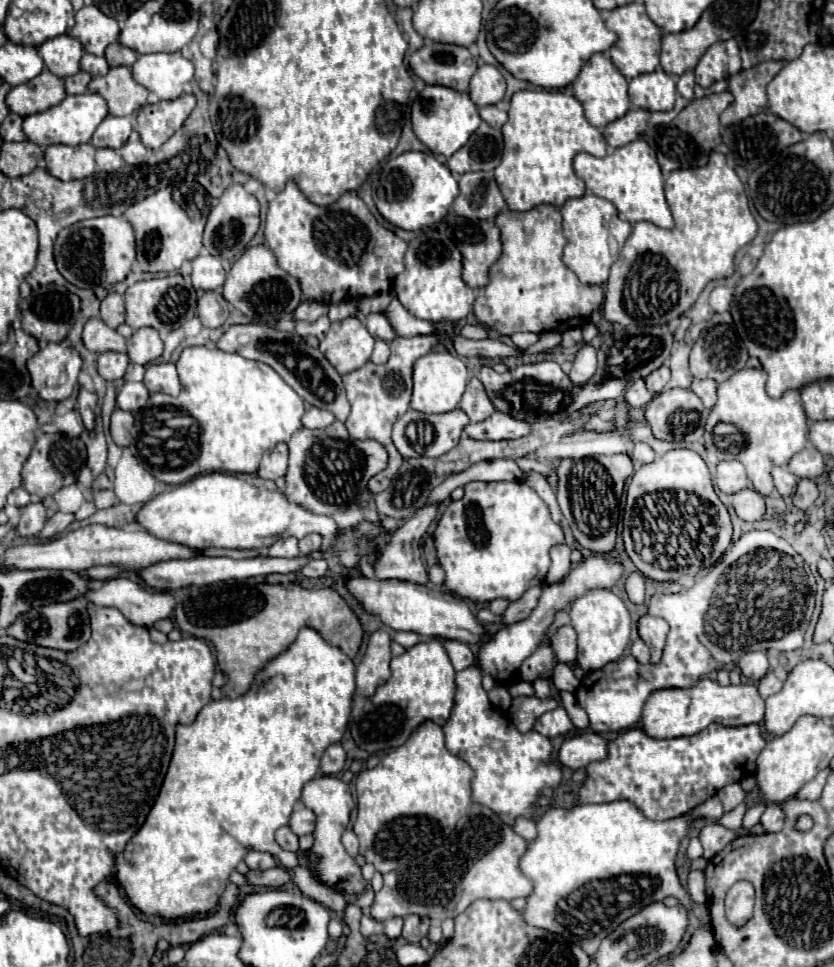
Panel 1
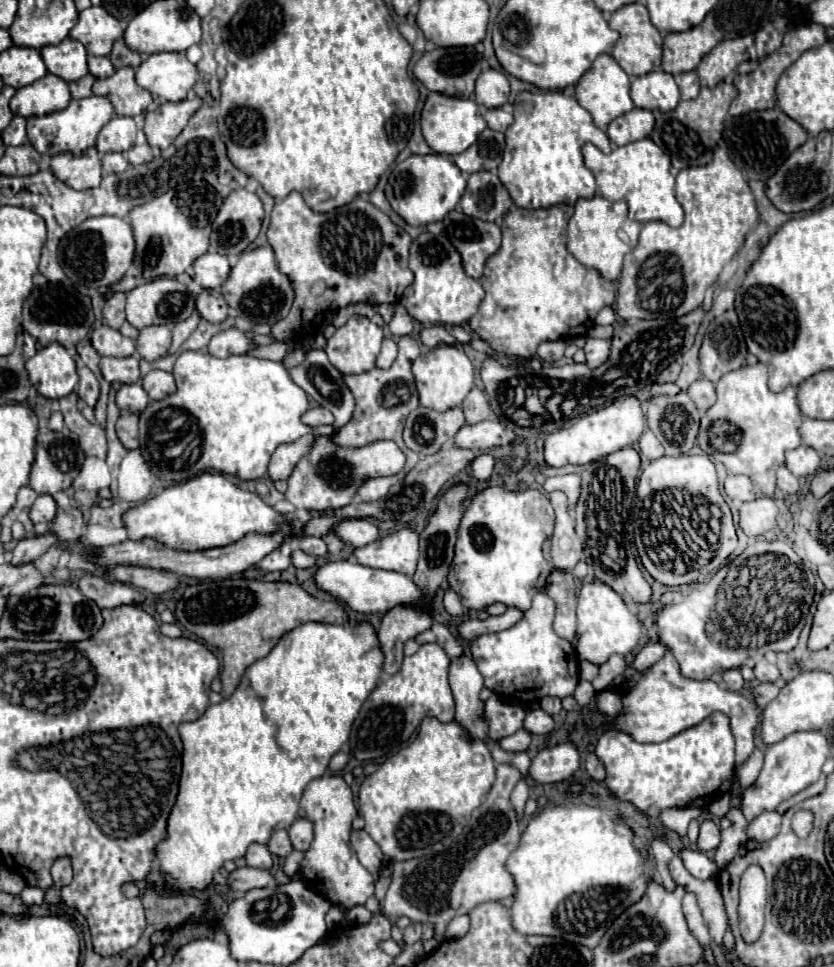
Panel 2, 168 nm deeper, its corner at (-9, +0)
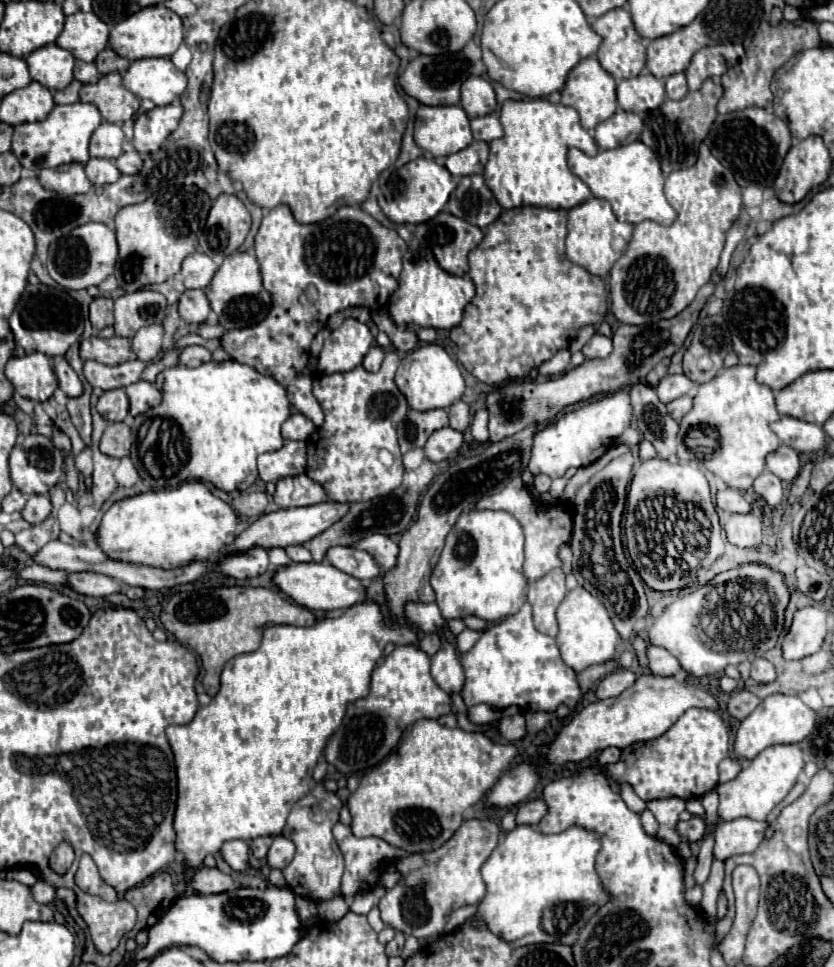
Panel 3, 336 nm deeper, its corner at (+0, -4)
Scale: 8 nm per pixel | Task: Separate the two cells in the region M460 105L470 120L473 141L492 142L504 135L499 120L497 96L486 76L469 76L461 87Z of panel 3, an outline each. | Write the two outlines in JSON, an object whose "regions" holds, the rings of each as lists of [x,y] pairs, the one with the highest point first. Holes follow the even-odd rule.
{"regions":[[[[469,76],[461,87],[460,105],[469,118],[498,112],[497,96],[491,81],[486,76]]],[[[498,112],[471,118],[470,129],[472,130],[473,141],[484,140],[484,142],[490,143],[504,135]]]]}

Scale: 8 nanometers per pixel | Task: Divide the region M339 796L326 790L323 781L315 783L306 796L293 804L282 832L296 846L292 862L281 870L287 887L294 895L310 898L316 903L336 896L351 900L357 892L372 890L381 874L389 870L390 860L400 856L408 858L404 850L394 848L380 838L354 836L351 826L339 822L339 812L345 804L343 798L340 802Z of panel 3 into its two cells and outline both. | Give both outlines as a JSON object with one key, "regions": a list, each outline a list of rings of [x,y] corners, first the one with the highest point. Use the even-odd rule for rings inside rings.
{"regions":[[[[323,781],[315,783],[306,796],[293,804],[285,824],[283,836],[292,840],[296,846],[296,855],[292,862],[281,871],[286,879],[287,887],[296,896],[310,898],[318,903],[343,896],[341,884],[344,871],[344,861],[333,836],[334,825],[339,821],[339,812],[345,804],[340,794],[329,792],[323,786]]],[[[339,821],[334,825],[333,836],[336,839],[337,846],[344,861],[344,871],[341,884],[341,891],[343,897],[347,900],[353,899],[357,892],[363,892],[376,888],[378,879],[383,872],[389,870],[390,860],[396,860],[396,858],[404,857],[408,858],[408,855],[404,850],[394,848],[391,844],[380,840],[380,838],[368,837],[357,838],[354,836],[351,826],[345,826]]]]}

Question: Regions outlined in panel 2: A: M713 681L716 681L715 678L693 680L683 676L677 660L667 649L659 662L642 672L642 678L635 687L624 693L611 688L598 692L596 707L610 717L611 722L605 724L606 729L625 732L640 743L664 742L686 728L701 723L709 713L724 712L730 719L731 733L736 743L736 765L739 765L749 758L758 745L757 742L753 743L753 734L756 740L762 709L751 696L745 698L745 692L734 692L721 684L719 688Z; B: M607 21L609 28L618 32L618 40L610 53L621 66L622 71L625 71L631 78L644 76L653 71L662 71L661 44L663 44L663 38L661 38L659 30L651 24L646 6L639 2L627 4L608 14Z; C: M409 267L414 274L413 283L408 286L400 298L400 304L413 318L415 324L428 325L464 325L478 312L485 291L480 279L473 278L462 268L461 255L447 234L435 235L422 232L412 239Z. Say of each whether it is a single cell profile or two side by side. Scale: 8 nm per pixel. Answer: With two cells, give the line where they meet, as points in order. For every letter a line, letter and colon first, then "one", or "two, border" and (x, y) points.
A: two, border (622, 693), (620, 695), (621, 710), (617, 715), (610, 718)
B: one
C: one

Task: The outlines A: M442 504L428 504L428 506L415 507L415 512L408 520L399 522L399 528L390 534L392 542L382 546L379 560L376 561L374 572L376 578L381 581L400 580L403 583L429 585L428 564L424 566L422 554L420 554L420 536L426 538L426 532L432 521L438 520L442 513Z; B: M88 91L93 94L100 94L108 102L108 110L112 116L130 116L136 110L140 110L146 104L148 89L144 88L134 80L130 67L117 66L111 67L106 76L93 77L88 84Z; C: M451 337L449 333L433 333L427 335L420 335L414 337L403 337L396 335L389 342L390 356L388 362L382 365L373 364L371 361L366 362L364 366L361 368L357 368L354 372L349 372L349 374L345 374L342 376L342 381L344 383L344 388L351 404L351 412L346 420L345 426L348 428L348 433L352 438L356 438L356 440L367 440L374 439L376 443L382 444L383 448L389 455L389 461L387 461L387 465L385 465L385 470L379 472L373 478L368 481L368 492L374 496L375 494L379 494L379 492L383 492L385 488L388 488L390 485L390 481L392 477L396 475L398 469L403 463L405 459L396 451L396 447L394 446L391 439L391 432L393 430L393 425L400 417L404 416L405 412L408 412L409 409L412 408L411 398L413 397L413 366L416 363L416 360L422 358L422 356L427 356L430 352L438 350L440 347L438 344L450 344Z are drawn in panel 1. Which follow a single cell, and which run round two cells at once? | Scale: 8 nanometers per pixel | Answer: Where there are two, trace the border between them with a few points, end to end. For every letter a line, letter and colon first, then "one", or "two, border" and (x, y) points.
A: one
B: one
C: one

